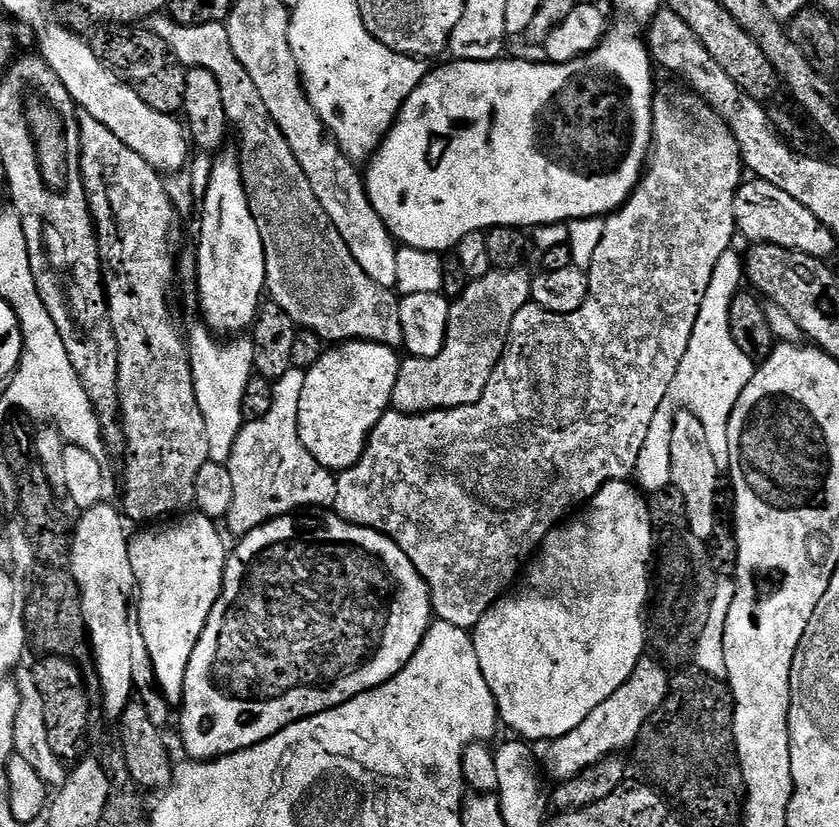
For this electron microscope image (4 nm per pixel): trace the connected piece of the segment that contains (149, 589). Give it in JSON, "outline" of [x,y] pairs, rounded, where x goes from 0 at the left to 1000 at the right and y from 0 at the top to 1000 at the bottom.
{"outline":[[[229,622],[216,623],[190,636],[173,637],[153,654],[155,684],[160,689],[164,712],[164,735],[167,730],[164,748],[169,771],[174,771],[174,786],[179,786],[179,800],[184,800],[184,827],[195,836],[198,845],[210,848],[219,839],[222,805],[226,805],[226,791],[231,791],[231,781],[236,781],[236,771],[241,771],[241,762],[262,722],[269,681],[269,663],[267,667],[267,653],[257,640],[261,638],[259,630],[237,622],[224,623]]]}

